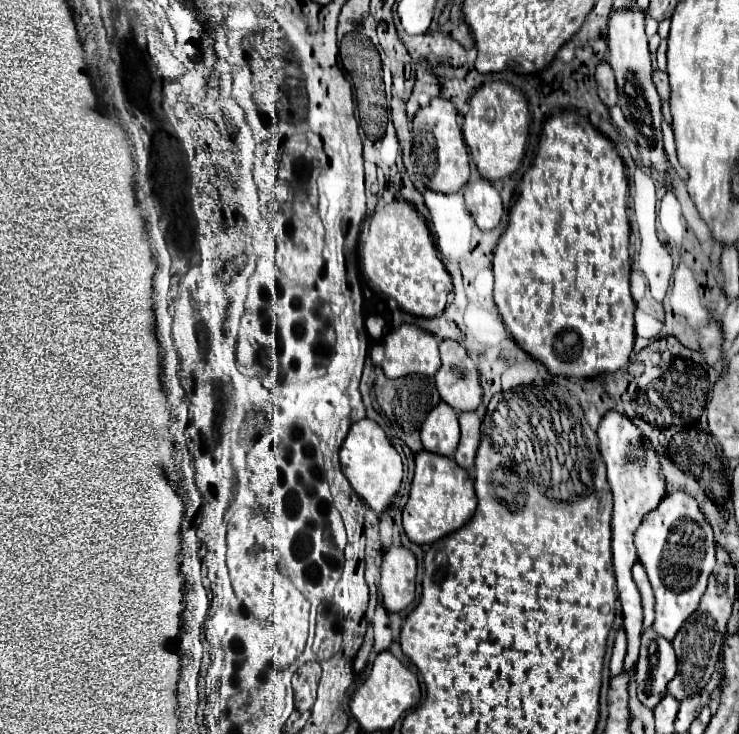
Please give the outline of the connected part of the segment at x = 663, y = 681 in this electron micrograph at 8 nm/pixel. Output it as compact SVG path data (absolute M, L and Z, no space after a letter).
M645 629L641 635L641 653L637 661L637 695L639 701L653 709L665 695L667 683L675 677L673 647L667 639L657 635L653 629Z

